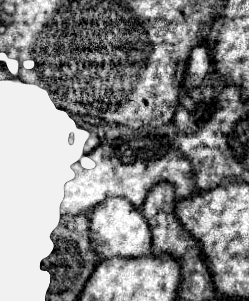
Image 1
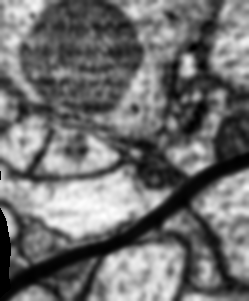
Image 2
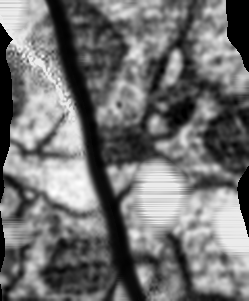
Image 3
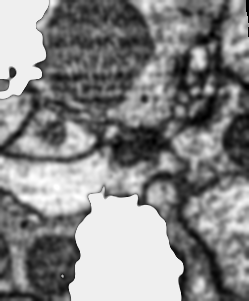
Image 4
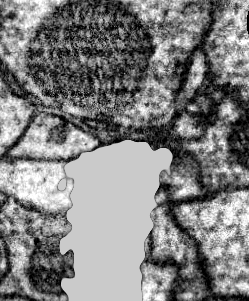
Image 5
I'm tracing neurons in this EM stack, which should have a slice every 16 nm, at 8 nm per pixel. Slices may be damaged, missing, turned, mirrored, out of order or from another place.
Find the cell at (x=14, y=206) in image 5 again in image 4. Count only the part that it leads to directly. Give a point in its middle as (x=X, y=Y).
(x=51, y=260)

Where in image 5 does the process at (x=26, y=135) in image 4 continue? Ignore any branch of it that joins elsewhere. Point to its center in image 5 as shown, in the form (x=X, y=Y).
(x=49, y=138)

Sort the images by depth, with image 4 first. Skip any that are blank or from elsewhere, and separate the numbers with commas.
4, 2, 1, 3, 5

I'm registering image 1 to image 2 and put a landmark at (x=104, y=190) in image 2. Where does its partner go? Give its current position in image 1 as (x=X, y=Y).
(x=81, y=173)

